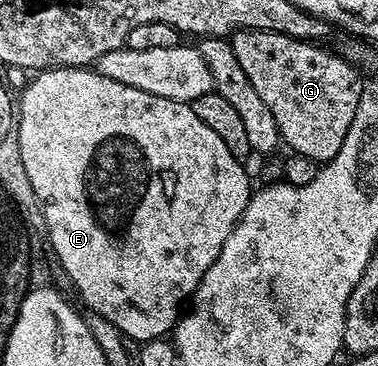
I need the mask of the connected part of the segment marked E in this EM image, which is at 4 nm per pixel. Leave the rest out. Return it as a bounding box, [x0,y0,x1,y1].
[16,66,252,340]

